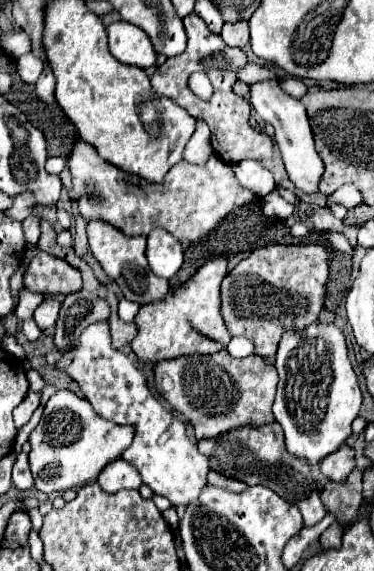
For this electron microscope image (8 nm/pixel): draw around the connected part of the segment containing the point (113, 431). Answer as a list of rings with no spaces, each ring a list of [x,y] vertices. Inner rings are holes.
[[[59,389],[47,401],[39,425],[29,435],[29,465],[35,479],[35,489],[45,495],[79,489],[91,483],[91,479],[97,479],[107,463],[121,457],[121,451],[125,451],[131,441],[133,427],[101,419],[87,399],[77,397],[67,389]]]

